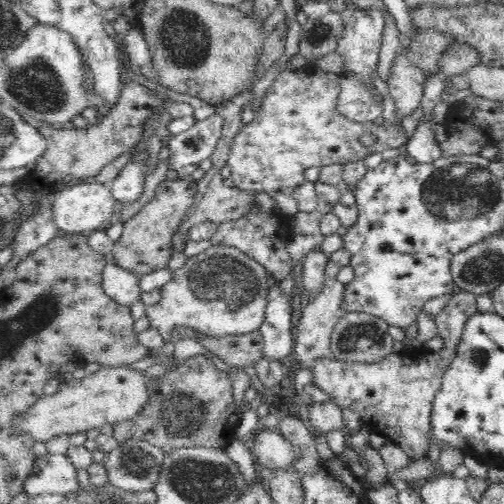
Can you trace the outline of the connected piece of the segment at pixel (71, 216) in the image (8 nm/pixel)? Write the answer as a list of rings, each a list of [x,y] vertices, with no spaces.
[[[80,184],[74,188],[62,190],[55,194],[54,223],[61,234],[89,235],[110,225],[110,220],[115,215],[115,202],[109,186],[105,184]]]

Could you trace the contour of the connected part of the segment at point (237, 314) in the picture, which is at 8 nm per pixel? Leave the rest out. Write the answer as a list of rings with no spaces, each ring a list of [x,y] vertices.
[[[212,245],[196,256],[188,257],[182,268],[175,271],[170,282],[162,286],[162,300],[153,306],[145,306],[145,315],[149,322],[148,329],[158,331],[165,343],[171,342],[171,334],[175,328],[182,327],[210,337],[225,337],[258,331],[265,319],[271,285],[271,277],[266,267],[253,257],[238,250],[235,246]]]

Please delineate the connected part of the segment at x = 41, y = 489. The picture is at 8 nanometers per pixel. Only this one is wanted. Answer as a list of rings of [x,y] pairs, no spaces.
[[[42,454],[35,458],[32,474],[24,483],[24,490],[30,497],[44,493],[75,493],[83,489],[76,470],[66,454]]]

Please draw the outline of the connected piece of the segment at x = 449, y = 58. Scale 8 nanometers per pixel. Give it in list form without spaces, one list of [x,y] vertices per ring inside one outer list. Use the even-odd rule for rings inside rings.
[[[466,42],[452,43],[446,52],[442,55],[441,72],[445,78],[452,76],[460,76],[473,66],[480,65],[481,58],[479,52]]]

